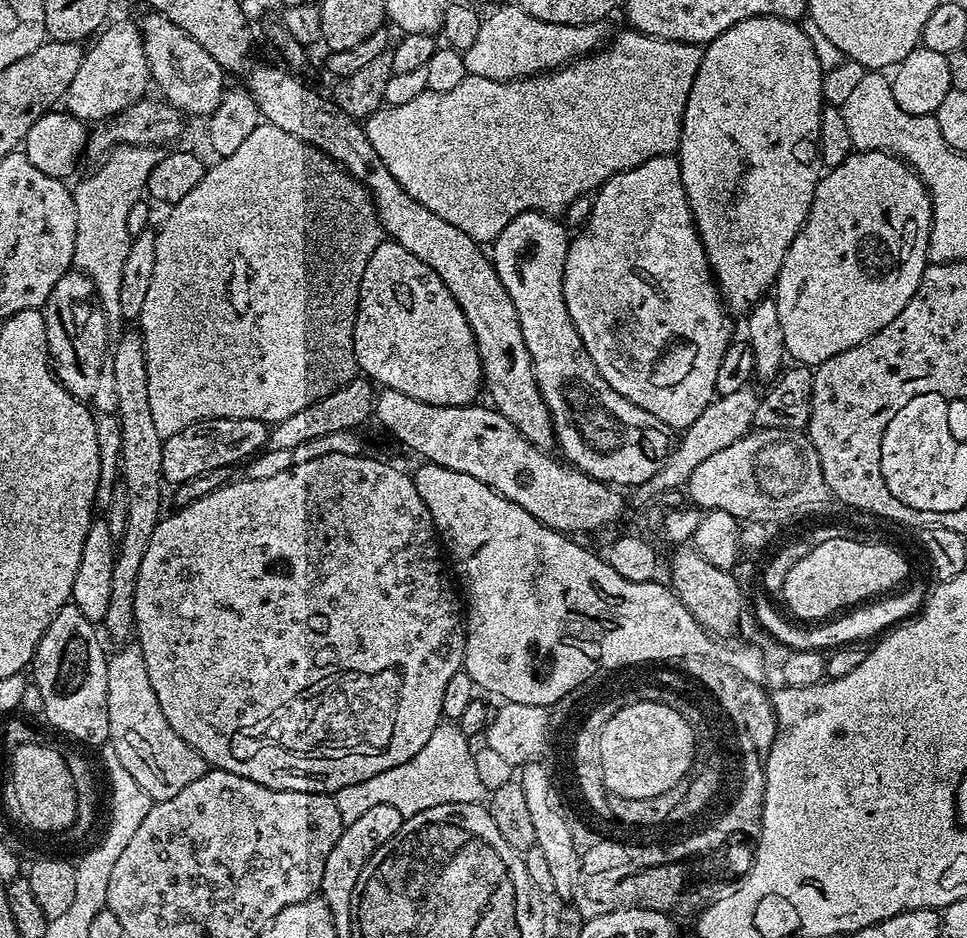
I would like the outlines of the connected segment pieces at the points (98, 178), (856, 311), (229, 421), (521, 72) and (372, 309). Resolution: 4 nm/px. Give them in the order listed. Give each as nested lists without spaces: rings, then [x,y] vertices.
[[[117,145],[112,151],[114,152],[104,166],[73,187],[72,197],[78,216],[73,265],[92,281],[109,327],[116,328],[125,321],[122,314],[121,290],[122,274],[133,239],[128,224],[130,210],[143,199],[149,176],[160,156],[149,145]]]
[[[856,152],[848,156],[846,162],[842,162],[842,166],[821,175],[808,221],[804,223],[804,227],[801,228],[800,233],[796,235],[794,242],[789,246],[784,264],[780,268],[780,275],[776,277],[774,285],[774,299],[778,306],[778,320],[782,322],[785,353],[791,359],[793,356],[796,359],[793,361],[799,362],[801,365],[819,366],[846,350],[857,348],[859,344],[866,342],[886,326],[890,326],[890,322],[894,322],[894,318],[898,318],[898,314],[902,314],[902,310],[910,302],[910,298],[914,298],[924,277],[924,271],[928,269],[933,215],[934,209],[928,185],[903,160],[897,159],[896,156],[889,156],[887,152]]]
[[[214,418],[206,420],[200,424],[187,427],[186,430],[179,431],[167,437],[163,444],[162,466],[165,483],[172,486],[179,486],[186,481],[200,477],[207,472],[213,472],[219,468],[233,469],[234,464],[243,465],[254,456],[260,455],[270,444],[270,428],[261,420],[254,418]]]
[[[509,6],[509,8],[500,8],[492,17],[485,19],[481,23],[478,32],[478,42],[474,46],[467,48],[462,53],[462,63],[467,75],[477,76],[478,78],[490,78],[491,80],[523,80],[529,76],[538,76],[551,73],[553,70],[563,68],[591,53],[597,47],[596,44],[597,29],[592,26],[579,24],[570,26],[569,24],[555,24],[554,22],[542,22],[526,10]]]
[[[395,242],[380,244],[370,256],[370,262],[366,264],[366,270],[362,274],[360,283],[360,305],[356,311],[356,329],[352,335],[352,349],[356,354],[356,367],[365,377],[371,378],[377,385],[393,388],[402,394],[410,394],[410,398],[418,398],[418,402],[426,402],[434,406],[466,406],[479,397],[476,396],[479,392],[481,395],[484,371],[480,365],[480,351],[476,345],[476,339],[466,322],[466,314],[462,314],[458,302],[454,302],[454,294],[450,294],[442,278],[438,278],[438,274],[430,270],[426,262],[410,254],[410,250],[406,250],[401,244]]]

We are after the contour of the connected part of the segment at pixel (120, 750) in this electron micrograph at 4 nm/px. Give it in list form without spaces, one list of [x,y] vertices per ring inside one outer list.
[[[124,646],[121,652],[111,653],[108,661],[108,740],[118,754],[118,759],[126,770],[146,790],[153,801],[174,798],[190,786],[190,782],[198,782],[206,771],[204,759],[191,748],[178,734],[174,734],[174,726],[166,722],[166,714],[162,714],[162,706],[158,706],[158,694],[154,694],[154,686],[150,686],[150,674],[146,674],[146,662],[142,658],[139,647]]]

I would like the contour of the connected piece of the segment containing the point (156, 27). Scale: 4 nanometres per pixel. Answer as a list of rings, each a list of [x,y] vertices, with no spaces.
[[[149,11],[144,21],[139,21],[140,36],[144,39],[144,53],[153,85],[160,87],[159,95],[182,114],[207,118],[220,105],[226,91],[226,73],[223,68],[190,38],[170,18],[160,12]]]

